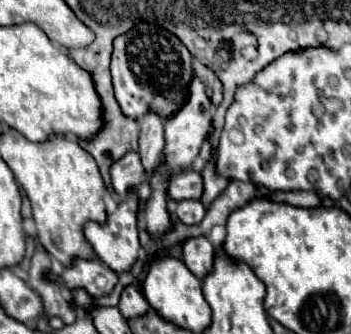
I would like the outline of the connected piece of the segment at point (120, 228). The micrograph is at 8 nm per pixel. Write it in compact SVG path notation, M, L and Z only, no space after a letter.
M129 190L125 194L125 198L119 202L117 210L113 214L107 216L107 220L103 224L97 224L97 222L85 222L83 226L83 234L85 234L85 240L91 244L91 248L95 250L95 254L111 268L115 270L117 274L121 272L127 272L131 270L131 266L135 264L137 256L139 256L139 232L137 232L137 210L139 210L139 192L135 190Z

